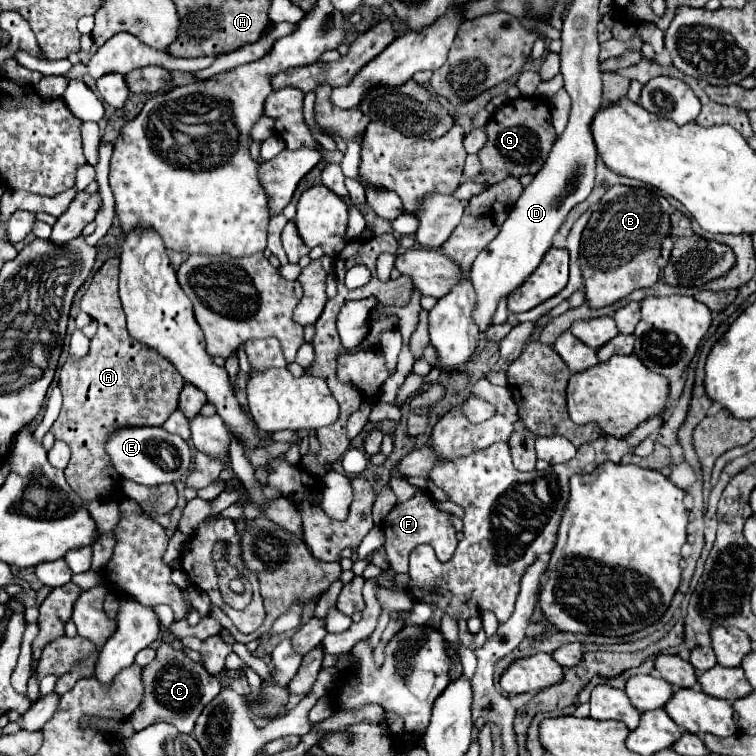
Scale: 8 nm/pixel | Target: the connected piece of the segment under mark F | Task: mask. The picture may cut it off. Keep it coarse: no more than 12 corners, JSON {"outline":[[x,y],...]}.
{"outline":[[428,493],[398,503],[382,523],[388,567],[408,573],[416,545],[446,563],[456,529]]}

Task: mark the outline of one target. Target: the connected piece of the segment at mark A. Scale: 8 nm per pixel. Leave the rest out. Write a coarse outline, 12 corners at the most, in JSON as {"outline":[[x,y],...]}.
{"outline":[[118,257],[86,289],[88,355],[58,375],[52,431],[84,503],[122,479],[104,451],[126,425],[162,425],[182,375],[128,335]]}

